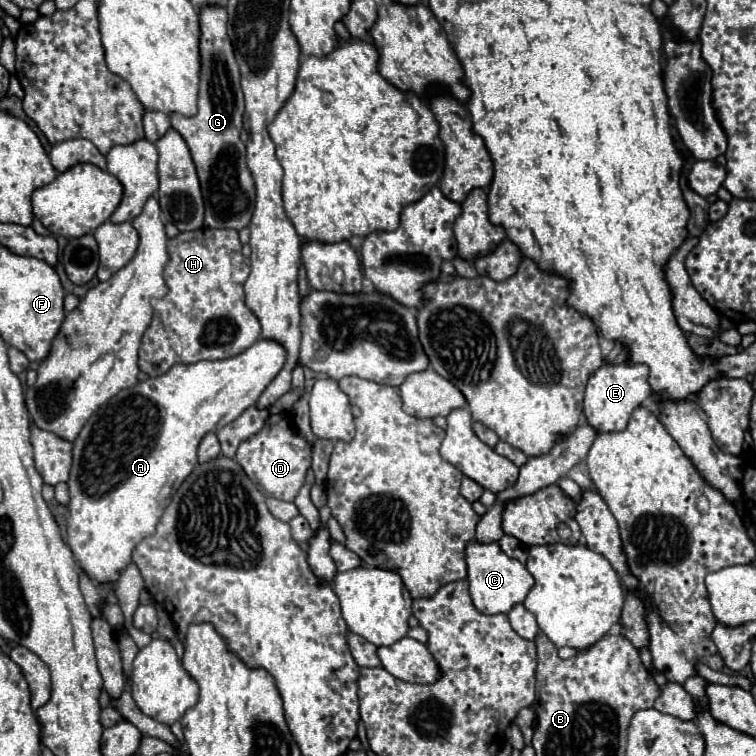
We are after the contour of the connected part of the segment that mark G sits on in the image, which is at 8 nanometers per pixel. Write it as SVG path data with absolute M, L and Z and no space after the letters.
M201 7L199 9L199 59L201 59L201 81L199 81L199 111L193 117L183 117L179 113L171 113L171 127L177 129L185 143L191 149L197 175L201 181L201 191L205 197L205 227L213 229L235 229L241 231L249 225L253 209L255 209L255 185L251 171L245 163L245 145L239 139L239 131L243 129L243 91L239 87L239 67L235 63L235 53L231 39L227 35L227 11L225 7Z

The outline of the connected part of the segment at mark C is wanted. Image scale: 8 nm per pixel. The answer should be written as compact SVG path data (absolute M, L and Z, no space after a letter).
M479 541L467 543L465 561L467 561L467 579L473 605L485 615L509 613L513 605L525 601L527 593L535 583L525 565L521 565L517 559L507 557L501 551L499 543L479 543Z

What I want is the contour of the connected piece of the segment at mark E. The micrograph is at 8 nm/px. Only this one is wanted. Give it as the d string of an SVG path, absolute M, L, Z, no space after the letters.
M623 361L619 365L613 363L603 363L587 381L585 387L585 401L583 401L583 411L591 427L595 427L601 433L609 431L623 431L627 427L627 421L633 413L635 407L639 407L649 395L649 367L643 363L629 363Z

